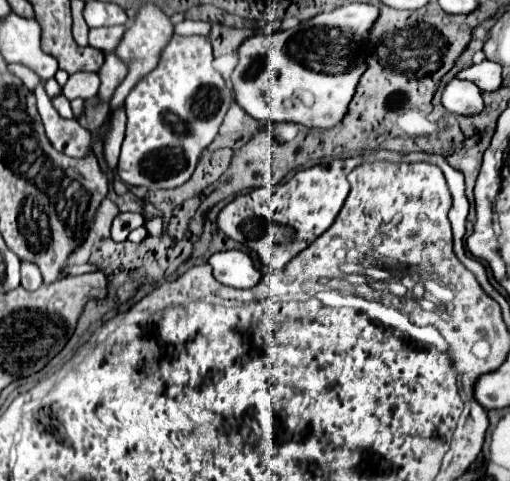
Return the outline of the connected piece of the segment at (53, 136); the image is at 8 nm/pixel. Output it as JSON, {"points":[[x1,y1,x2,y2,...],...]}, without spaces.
{"points":[[44,81,38,83,38,87,34,89,34,95,38,101,38,113,42,117,46,135,56,151,68,157,74,157,74,159,84,159,88,153,94,153,96,145,104,143,104,137,110,125,108,119,102,123,102,127,98,129,98,137,96,137,92,131,80,127,78,121,62,121,62,117,58,117,52,105,52,99,44,91]]}

